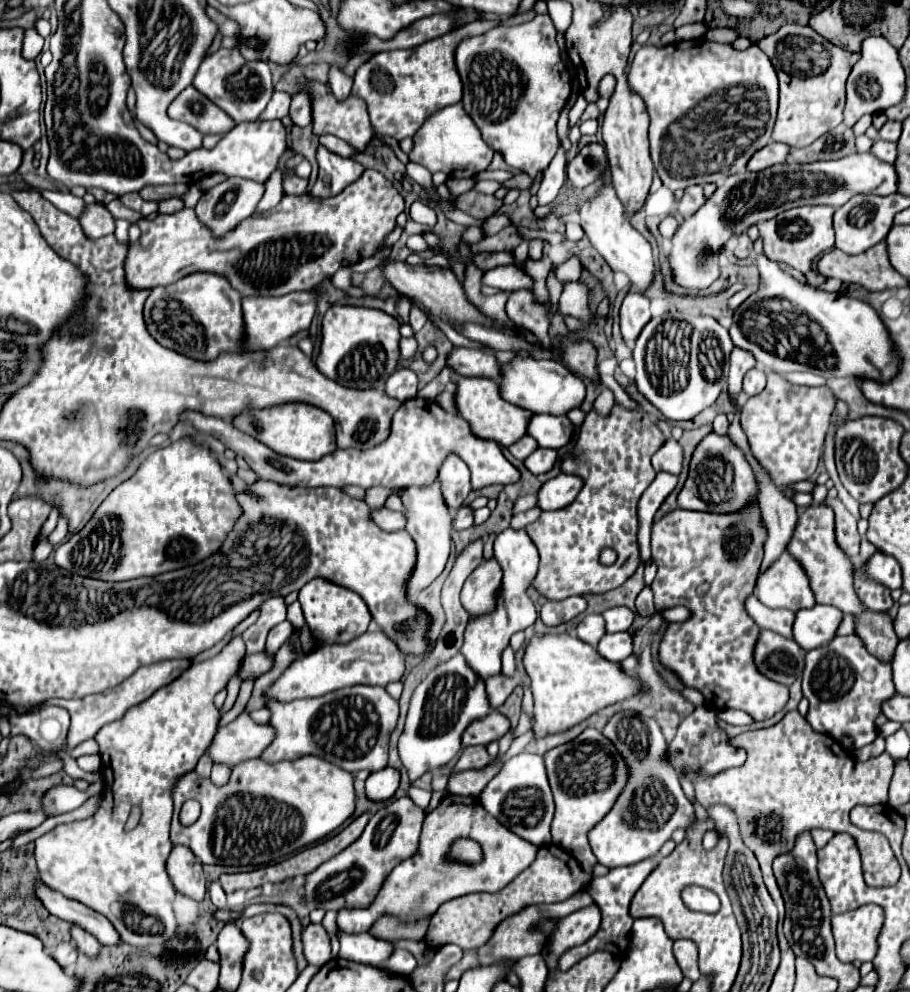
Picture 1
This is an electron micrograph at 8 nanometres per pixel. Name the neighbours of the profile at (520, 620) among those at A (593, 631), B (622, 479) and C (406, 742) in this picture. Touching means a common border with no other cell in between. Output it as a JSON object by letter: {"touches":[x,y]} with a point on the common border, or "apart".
{"A":"apart","B":{"touches":[537,552]},"C":{"touches":[470,668]}}

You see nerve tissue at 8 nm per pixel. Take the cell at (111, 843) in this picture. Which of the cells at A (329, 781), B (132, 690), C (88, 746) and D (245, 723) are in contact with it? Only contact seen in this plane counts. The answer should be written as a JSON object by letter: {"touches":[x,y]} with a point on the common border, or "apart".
{"A":{"touches":[173,805]},"B":{"touches":[141,701]},"C":{"touches":[97,746]},"D":{"touches":[211,741]}}

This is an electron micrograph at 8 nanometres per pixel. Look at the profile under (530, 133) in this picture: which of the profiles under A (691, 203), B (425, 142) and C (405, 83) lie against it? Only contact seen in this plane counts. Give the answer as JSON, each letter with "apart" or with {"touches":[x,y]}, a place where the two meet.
{"A":"apart","B":{"touches":[478,127]},"C":{"touches":[454,58]}}

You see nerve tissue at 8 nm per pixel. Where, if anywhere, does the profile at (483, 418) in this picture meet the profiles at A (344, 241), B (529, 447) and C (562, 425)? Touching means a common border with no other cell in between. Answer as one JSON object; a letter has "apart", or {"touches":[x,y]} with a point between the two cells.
{"A":"apart","B":{"touches":[517,441]},"C":{"touches":[528,424]}}

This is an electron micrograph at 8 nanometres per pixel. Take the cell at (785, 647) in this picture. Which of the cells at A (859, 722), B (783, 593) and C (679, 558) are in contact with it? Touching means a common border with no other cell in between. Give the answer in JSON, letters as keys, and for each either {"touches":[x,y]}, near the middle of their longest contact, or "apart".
{"A":{"touches":[804,663]},"B":"apart","C":{"touches":[758,670]}}

